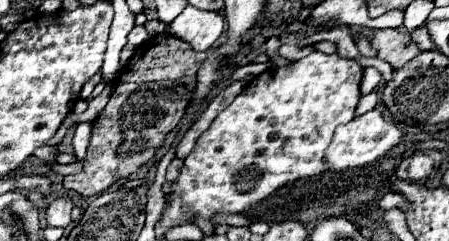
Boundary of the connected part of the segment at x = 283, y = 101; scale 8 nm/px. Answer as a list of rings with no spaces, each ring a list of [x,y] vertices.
[[[313,52],[297,62],[271,66],[271,70],[265,70],[253,78],[197,138],[195,148],[183,162],[179,178],[171,184],[171,192],[165,196],[167,202],[163,212],[171,206],[171,200],[181,198],[181,210],[187,216],[185,224],[197,224],[195,220],[211,222],[211,218],[217,214],[241,214],[257,206],[285,184],[321,174],[325,170],[321,162],[323,152],[331,142],[333,130],[355,116],[355,108],[361,98],[361,76],[363,68],[357,60],[345,60],[337,54]]]

